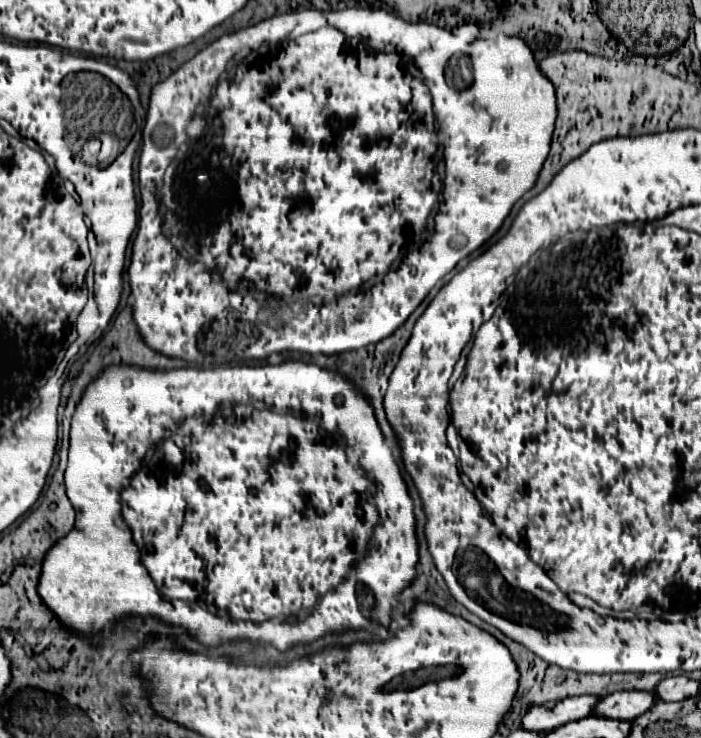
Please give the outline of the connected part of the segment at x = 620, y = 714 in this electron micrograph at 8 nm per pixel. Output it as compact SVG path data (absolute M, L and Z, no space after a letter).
M618 691L618 693L606 695L602 701L598 701L598 705L594 705L592 715L616 719L616 721L632 721L634 717L638 717L646 709L650 709L656 701L658 699L654 693Z

